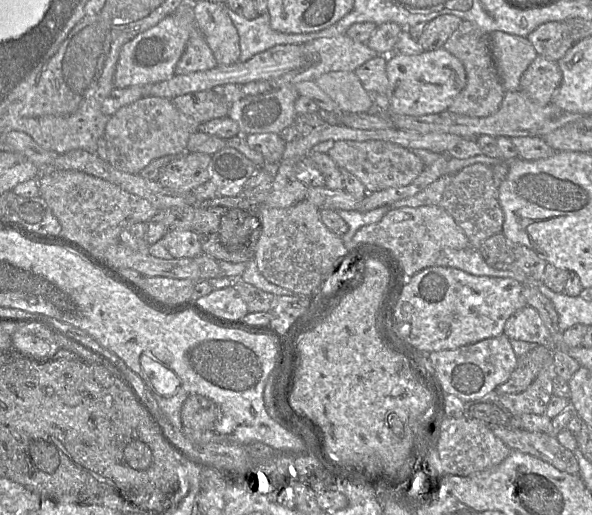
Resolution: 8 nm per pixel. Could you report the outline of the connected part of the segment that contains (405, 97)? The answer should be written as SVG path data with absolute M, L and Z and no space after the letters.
M443 47L434 51L424 51L419 55L405 55L405 54L400 54L395 52L382 54L382 55L385 55L385 59L387 62L386 71L387 71L387 78L389 82L385 95L387 96L390 102L390 112L392 112L393 114L407 115L407 116L423 116L423 115L432 115L432 114L437 114L437 113L447 111L448 108L451 106L451 104L453 103L453 101L455 100L455 98L466 86L467 77L466 77L466 71L464 65L457 57L449 53Z

